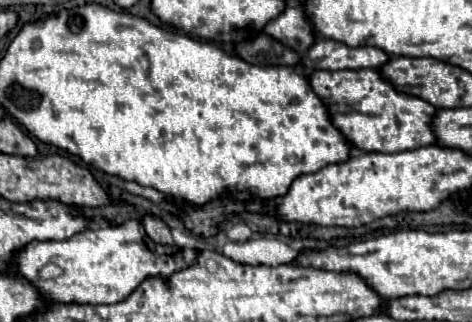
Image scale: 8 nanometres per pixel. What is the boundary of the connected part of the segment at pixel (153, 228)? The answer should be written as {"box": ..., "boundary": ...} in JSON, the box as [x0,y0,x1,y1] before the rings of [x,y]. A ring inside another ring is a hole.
{"box":[144,216,174,246],"boundary":[[[146,216],[144,222],[146,222],[146,234],[148,234],[150,240],[154,240],[154,242],[158,242],[158,244],[164,244],[164,246],[166,246],[166,244],[168,244],[168,246],[174,244],[168,226],[166,226],[160,218],[156,218],[156,216]]]}

